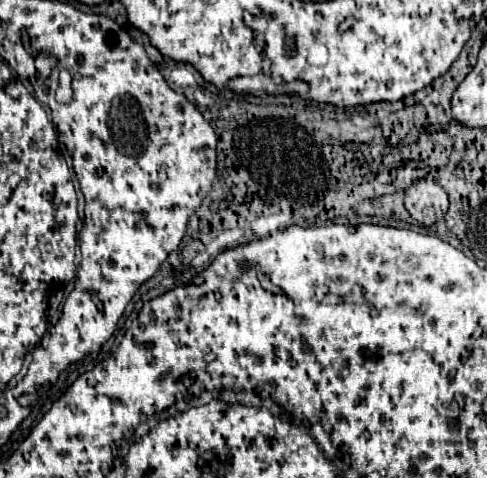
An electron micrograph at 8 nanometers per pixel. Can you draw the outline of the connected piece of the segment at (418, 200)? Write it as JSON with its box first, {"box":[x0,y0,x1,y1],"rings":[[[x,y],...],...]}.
{"box":[405,179,449,227],"rings":[[[421,179],[405,191],[405,209],[417,223],[425,227],[443,221],[447,207],[449,207],[447,193],[435,181]]]}

